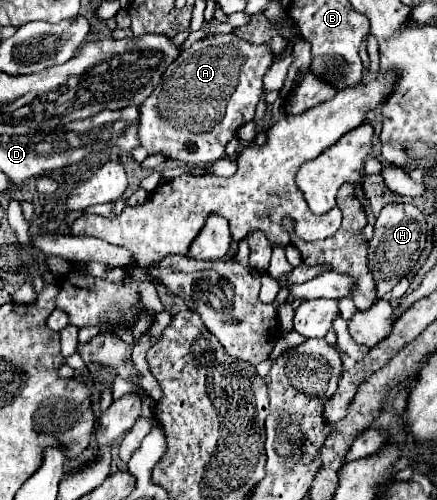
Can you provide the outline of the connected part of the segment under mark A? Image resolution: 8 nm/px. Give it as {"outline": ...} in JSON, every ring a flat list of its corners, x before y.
{"outline":[[221,33,205,37,195,45,187,47,177,61,173,61,163,73,163,85,159,85,139,107,139,137,141,145,153,155,163,153,169,159,185,161,187,165,213,165,223,157,225,145,231,141,235,131,249,123,255,115,255,105,263,91,263,75,273,65,275,55,265,45,253,45,235,33]]}

